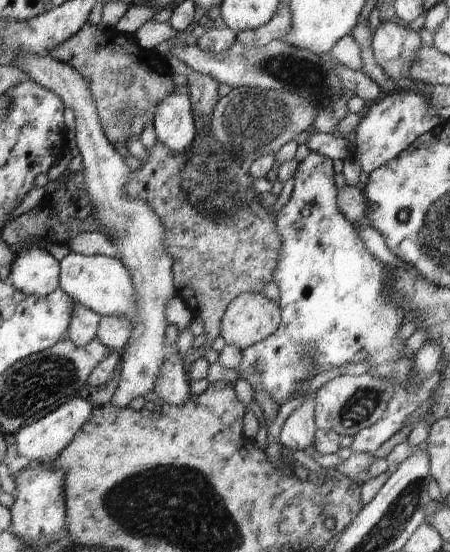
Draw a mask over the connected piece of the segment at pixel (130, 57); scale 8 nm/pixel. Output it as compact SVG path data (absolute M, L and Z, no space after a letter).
M91 21L86 22L76 35L52 50L51 56L55 60L64 61L84 78L99 113L99 120L106 139L123 158L124 150L125 157L129 157L129 150L126 147L129 138L138 138L146 126L153 124L156 106L172 90L176 89L172 80L174 72L170 69L166 60L160 59L154 53L154 50L148 51L141 48L136 41L136 37L132 34L118 32L115 29L103 30Z

